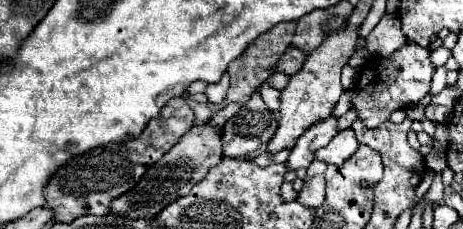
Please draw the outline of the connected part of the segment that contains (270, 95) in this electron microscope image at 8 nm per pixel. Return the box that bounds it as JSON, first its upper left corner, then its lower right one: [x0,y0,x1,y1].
[258,82,280,112]

